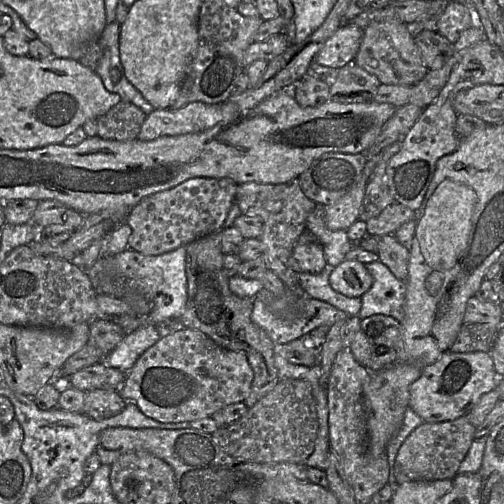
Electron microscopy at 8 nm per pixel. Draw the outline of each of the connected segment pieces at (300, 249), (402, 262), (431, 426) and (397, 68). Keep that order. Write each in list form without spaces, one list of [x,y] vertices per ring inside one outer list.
[[[305,230],[297,239],[290,259],[291,269],[297,273],[320,273],[326,266],[323,246],[318,238]]]
[[[393,234],[367,235],[374,237],[378,244],[378,257],[401,281],[407,281],[410,250],[405,248]]]
[[[467,415],[440,423],[423,422],[409,434],[398,450],[394,463],[396,483],[452,480],[472,445],[475,432],[476,427]]]
[[[401,21],[372,22],[363,30],[363,37],[354,62],[375,75],[381,84],[414,86],[429,69],[424,65],[414,37]]]

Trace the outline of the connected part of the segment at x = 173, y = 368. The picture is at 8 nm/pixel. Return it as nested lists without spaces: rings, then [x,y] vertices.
[[[183,328],[163,336],[137,360],[126,374],[119,390],[124,401],[134,402],[147,417],[162,423],[194,422],[211,417],[217,411],[244,402],[250,394],[254,372],[246,355],[222,348],[204,333]]]

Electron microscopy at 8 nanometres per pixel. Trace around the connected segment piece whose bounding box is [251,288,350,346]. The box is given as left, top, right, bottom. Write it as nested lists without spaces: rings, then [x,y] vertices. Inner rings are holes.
[[[262,288],[252,299],[253,311],[252,322],[263,329],[276,346],[287,344],[291,341],[307,336],[315,328],[326,325],[331,327],[340,320],[350,317],[342,310],[334,306],[311,297],[298,297],[286,288],[286,295],[276,297],[269,290]],[[287,313],[296,314],[296,319],[286,318]]]

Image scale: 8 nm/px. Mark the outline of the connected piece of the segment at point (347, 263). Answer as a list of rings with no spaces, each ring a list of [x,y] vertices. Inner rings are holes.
[[[344,260],[334,267],[329,277],[333,290],[348,297],[361,297],[369,290],[373,277],[359,261]]]

